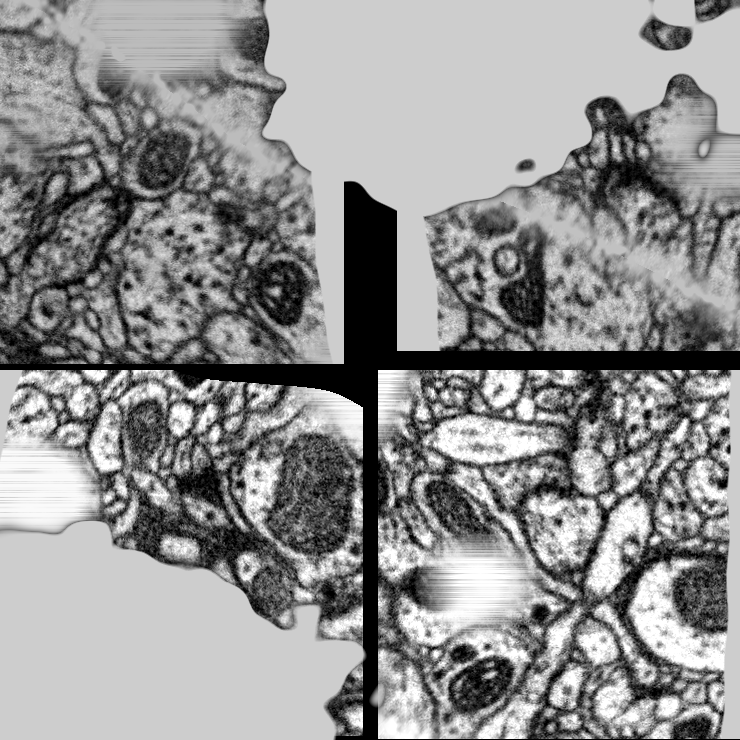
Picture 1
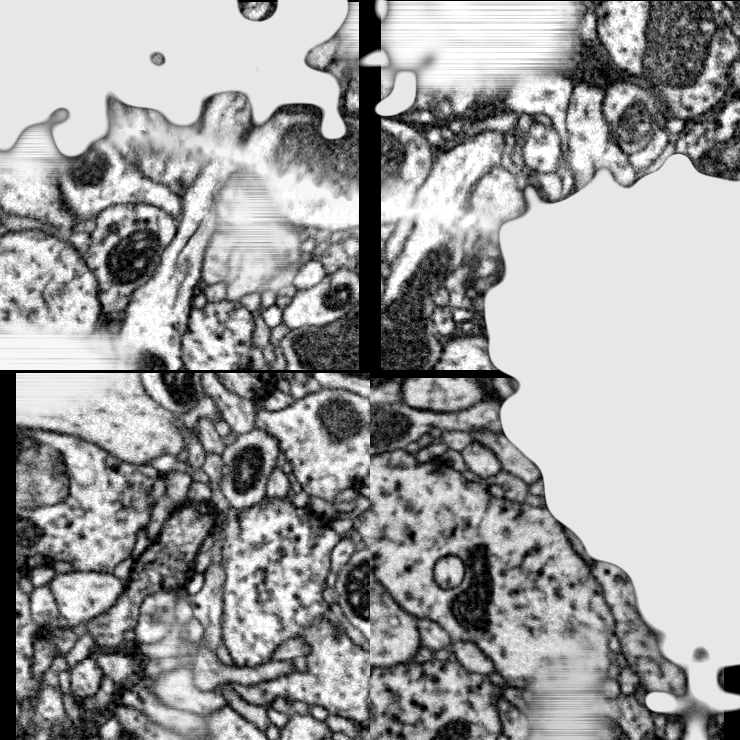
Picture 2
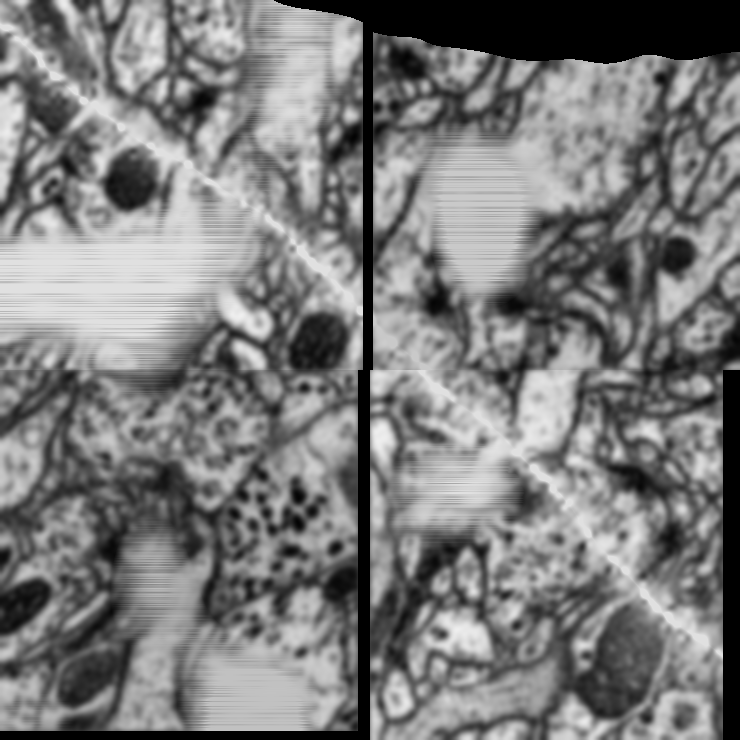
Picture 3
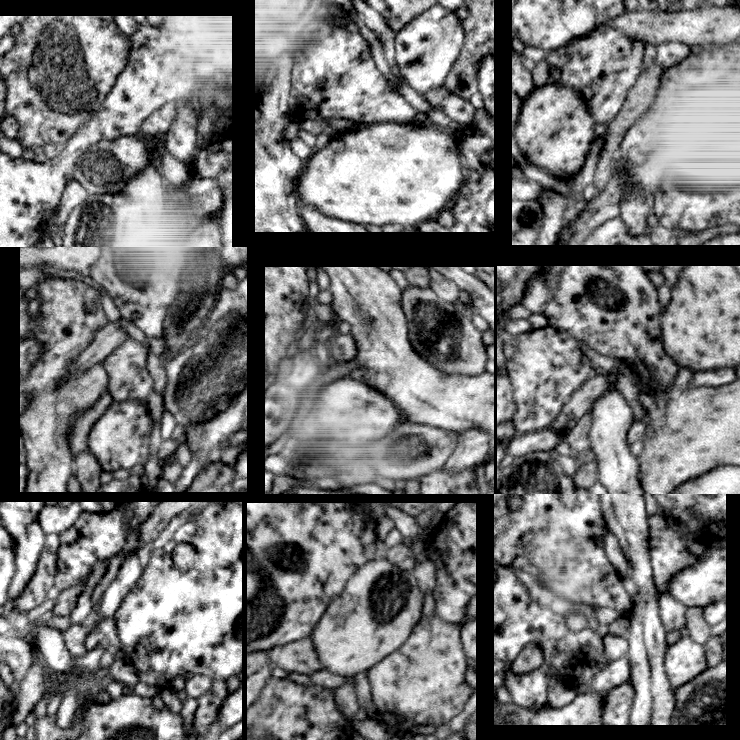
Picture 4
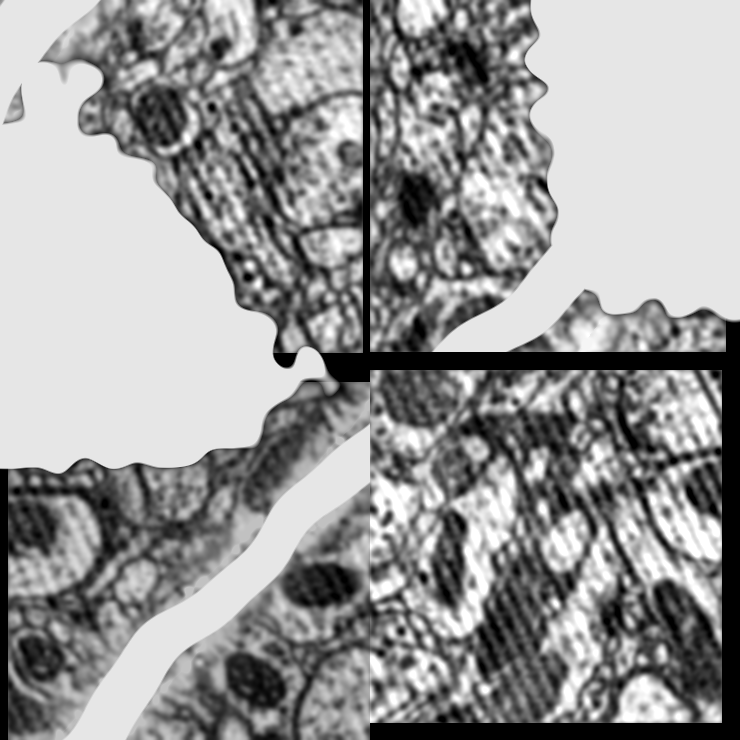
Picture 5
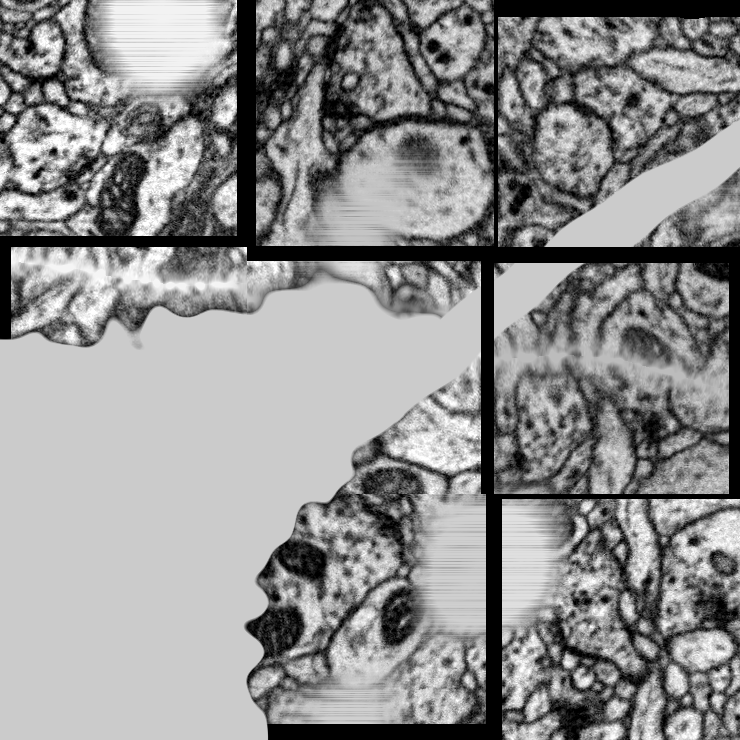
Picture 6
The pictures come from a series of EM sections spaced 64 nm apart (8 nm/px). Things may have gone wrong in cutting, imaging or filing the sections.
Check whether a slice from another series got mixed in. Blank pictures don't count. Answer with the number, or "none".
3

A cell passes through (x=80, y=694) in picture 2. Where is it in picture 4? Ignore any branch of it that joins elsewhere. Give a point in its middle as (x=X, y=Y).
(x=687, y=659)

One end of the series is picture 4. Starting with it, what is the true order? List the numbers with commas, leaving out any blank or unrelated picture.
4, 6, 5, 1, 2

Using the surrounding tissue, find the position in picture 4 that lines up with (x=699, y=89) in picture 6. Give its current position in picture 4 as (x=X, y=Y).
(x=669, y=42)

